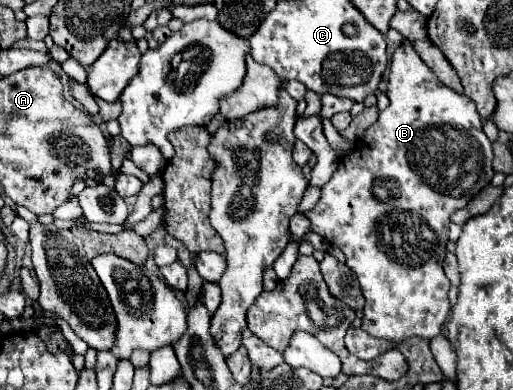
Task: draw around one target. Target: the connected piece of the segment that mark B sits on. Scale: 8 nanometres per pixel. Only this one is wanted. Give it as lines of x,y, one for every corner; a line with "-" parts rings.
412,42
402,44
404,46
394,52
390,62
386,92
390,106
380,112
378,122
364,132
358,146
346,158
340,158
336,172
322,186
320,202
306,212
310,228
338,246
346,254
346,264
358,276
366,298
362,328
370,336
394,344
414,336
432,340
442,332
450,312
450,280
442,270
450,214
464,208
464,204
486,188
494,176
492,144
482,130
476,104
464,94
452,92
440,84
434,72
420,60

